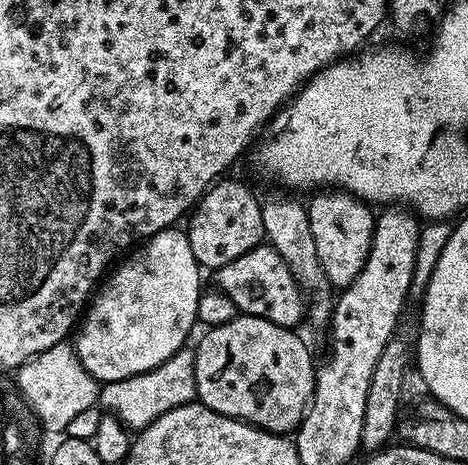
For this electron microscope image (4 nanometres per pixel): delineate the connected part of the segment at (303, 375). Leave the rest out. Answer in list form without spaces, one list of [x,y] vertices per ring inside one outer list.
[[[238,315],[225,325],[213,325],[205,333],[208,334],[201,339],[200,346],[195,346],[194,349],[196,355],[196,395],[200,404],[210,407],[227,417],[233,417],[239,421],[246,421],[250,425],[256,425],[258,428],[266,430],[267,433],[291,434],[304,418],[304,412],[308,410],[308,402],[312,400],[312,392],[316,386],[317,366],[314,361],[312,365],[312,353],[308,350],[307,343],[291,328],[270,323],[264,317],[250,317],[247,315]]]

